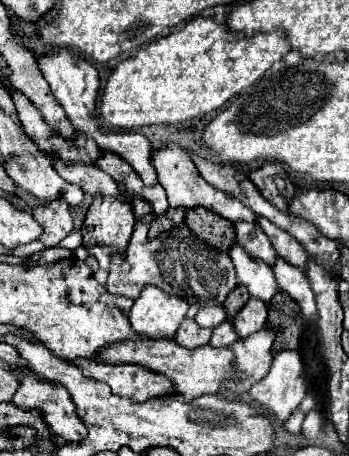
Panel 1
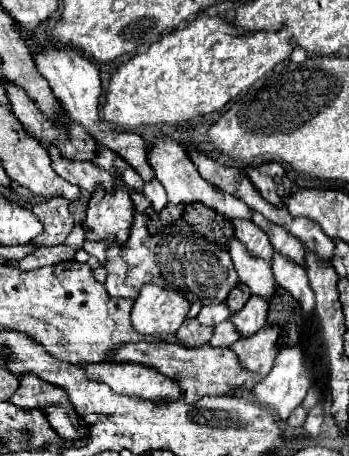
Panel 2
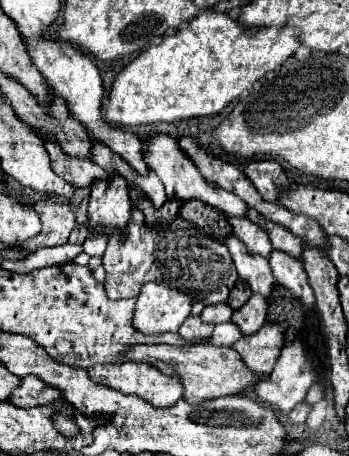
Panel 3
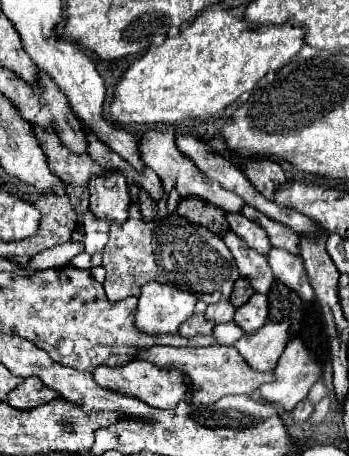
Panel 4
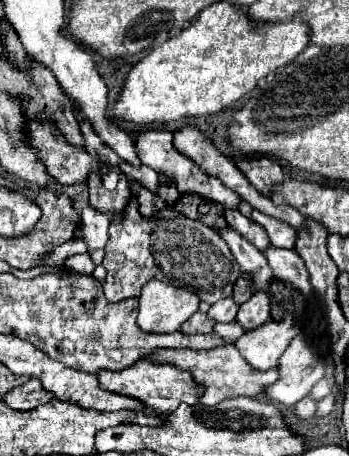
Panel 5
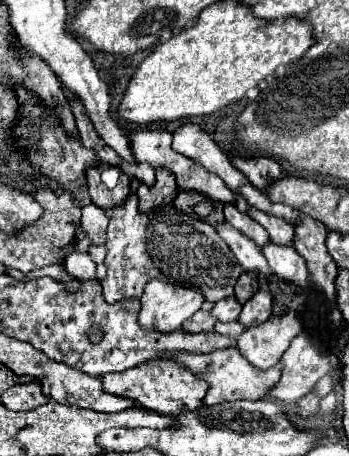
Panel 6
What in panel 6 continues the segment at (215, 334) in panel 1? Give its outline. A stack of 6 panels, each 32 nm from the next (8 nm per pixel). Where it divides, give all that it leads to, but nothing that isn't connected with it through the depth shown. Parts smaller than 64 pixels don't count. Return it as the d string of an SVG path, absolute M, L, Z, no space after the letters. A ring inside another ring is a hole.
M236 320L234 322L218 322L216 332L220 332L222 336L228 336L228 338L238 338L242 332L244 332L244 326L240 326Z

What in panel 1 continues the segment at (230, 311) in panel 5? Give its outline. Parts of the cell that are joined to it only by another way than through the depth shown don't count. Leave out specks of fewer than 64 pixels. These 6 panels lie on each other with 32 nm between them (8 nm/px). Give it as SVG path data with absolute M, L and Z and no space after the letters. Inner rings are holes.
M206 306L196 314L196 324L202 328L216 328L220 322L226 320L226 312L222 306Z

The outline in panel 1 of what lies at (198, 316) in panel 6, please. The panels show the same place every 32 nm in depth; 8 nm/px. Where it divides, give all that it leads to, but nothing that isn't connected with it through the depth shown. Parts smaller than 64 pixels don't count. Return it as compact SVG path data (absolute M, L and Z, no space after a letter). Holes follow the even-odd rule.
M186 318L186 320L182 322L182 326L178 328L174 340L176 340L178 344L182 344L184 348L198 348L198 346L208 344L210 334L212 334L212 330L200 328L198 324L194 324L194 320L188 320L188 318Z

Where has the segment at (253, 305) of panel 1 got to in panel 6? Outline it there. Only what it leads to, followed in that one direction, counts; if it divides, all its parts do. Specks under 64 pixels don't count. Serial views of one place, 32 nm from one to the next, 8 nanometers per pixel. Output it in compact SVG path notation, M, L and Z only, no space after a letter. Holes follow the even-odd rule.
M260 288L244 306L242 312L238 316L238 322L244 324L246 328L252 326L260 326L262 322L266 322L272 316L272 296L268 290Z

